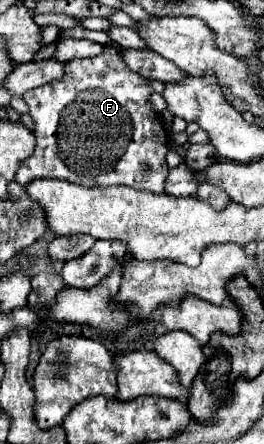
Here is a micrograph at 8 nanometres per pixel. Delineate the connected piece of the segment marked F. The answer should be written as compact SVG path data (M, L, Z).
M105 47L97 57L67 61L63 79L35 87L23 95L25 103L29 105L29 115L35 123L33 133L37 137L37 147L35 153L21 163L17 183L27 185L39 177L53 177L83 187L127 185L139 191L163 193L169 171L165 161L165 155L169 151L169 129L153 109L151 93L153 89L149 85L149 79L131 71L127 63L123 63L123 55L117 47Z

